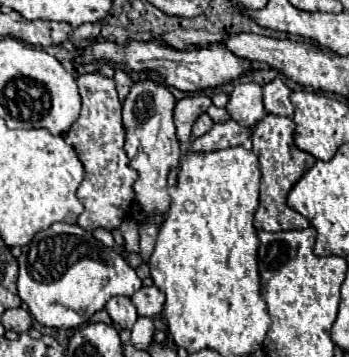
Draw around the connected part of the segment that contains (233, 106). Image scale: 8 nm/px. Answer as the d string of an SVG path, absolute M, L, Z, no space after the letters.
M239 83L235 85L233 93L229 95L229 103L225 107L239 125L253 127L265 117L265 107L261 99L261 85L259 83Z

